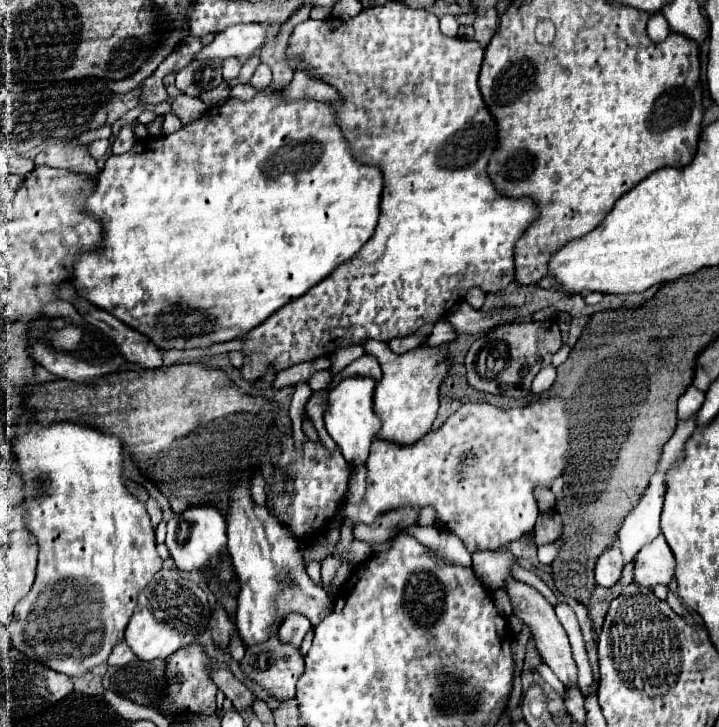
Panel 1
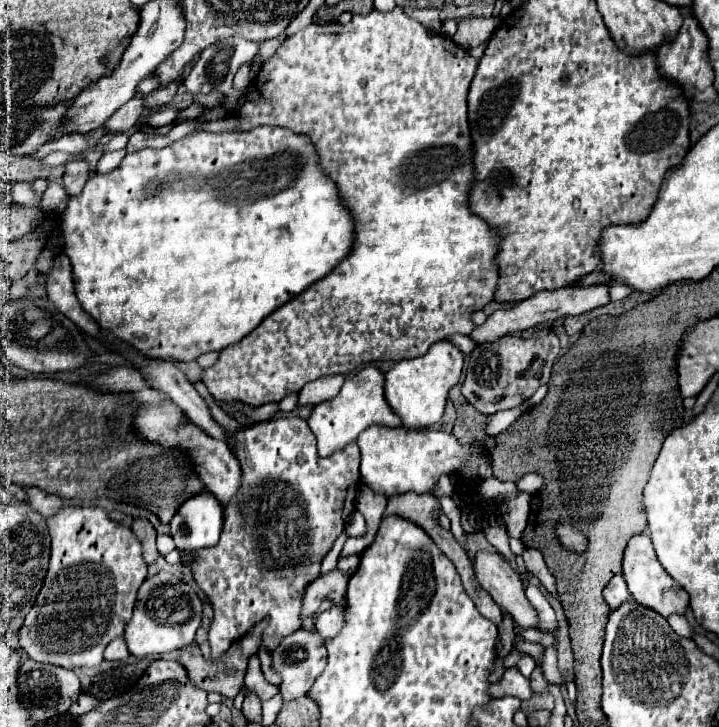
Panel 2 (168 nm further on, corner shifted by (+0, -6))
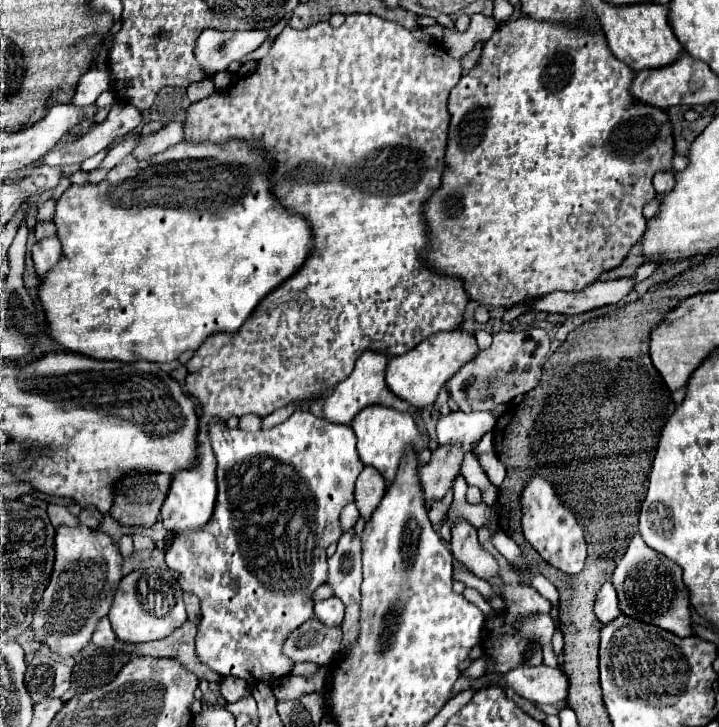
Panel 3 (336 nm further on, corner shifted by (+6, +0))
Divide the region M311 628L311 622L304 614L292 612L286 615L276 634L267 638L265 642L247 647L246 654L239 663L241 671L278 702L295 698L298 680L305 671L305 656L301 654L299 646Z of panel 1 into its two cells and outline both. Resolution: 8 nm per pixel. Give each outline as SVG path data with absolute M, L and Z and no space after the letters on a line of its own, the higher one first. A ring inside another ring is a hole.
M292 612L286 615L279 626L277 636L281 642L292 643L300 646L305 634L311 630L311 622L307 616L299 612Z
M277 634L255 646L247 647L246 654L239 663L241 671L255 684L262 686L278 702L295 698L298 680L305 671L305 656L292 643L281 642Z

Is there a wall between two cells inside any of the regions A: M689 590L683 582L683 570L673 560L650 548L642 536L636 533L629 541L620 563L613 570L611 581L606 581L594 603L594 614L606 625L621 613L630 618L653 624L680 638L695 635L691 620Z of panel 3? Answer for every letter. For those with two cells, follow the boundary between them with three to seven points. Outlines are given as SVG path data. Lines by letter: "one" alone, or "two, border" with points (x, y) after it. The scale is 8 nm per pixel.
A: two, border (611, 581), (616, 597), (621, 612)

